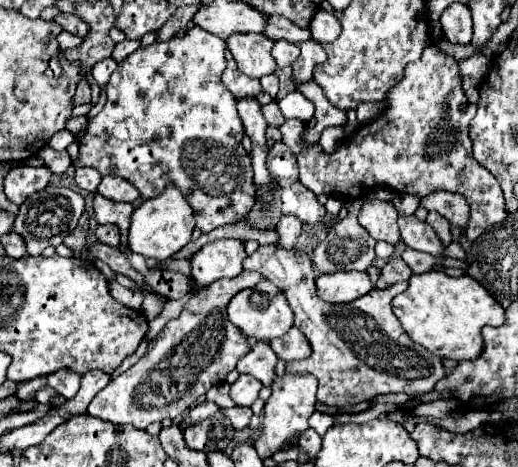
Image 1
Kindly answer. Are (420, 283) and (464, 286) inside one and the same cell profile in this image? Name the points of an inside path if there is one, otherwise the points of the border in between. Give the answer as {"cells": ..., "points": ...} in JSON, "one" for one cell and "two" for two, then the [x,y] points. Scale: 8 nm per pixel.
{"cells":"one","points":[[442,278]]}

